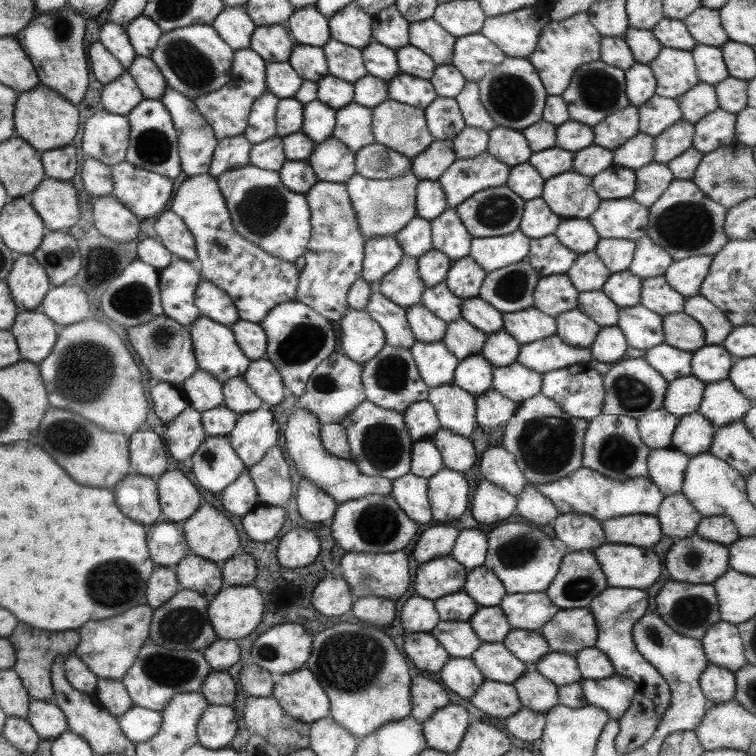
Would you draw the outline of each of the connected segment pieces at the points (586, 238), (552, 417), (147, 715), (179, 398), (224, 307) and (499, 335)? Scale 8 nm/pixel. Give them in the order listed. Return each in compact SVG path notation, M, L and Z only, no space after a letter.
M562 219L555 229L557 240L574 253L593 251L600 239L587 219Z
M540 392L518 404L506 422L501 446L514 456L515 464L531 485L566 477L581 468L582 442L587 421L566 414Z
M132 705L125 713L116 717L125 738L133 743L145 742L157 734L162 723L160 712Z
M153 381L149 385L149 398L155 416L167 424L188 408L186 398L178 386L163 381Z
M201 280L198 283L194 304L201 316L207 317L213 322L230 326L239 319L235 306L225 292L211 282Z
M505 330L487 334L479 354L492 367L503 367L516 362L520 345Z

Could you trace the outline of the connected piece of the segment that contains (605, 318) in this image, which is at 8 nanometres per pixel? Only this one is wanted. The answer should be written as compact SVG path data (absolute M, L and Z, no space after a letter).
M603 291L579 293L577 307L587 318L593 319L600 327L615 326L618 318L618 307L607 298Z

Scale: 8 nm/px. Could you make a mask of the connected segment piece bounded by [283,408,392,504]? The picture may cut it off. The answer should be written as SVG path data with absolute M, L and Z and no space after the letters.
M293 408L291 411L283 430L283 438L285 438L287 456L293 460L296 471L302 479L307 479L321 488L323 492L333 498L335 504L363 498L373 493L377 495L390 494L392 480L365 476L361 474L351 459L337 458L321 446L320 426L315 415L305 408L298 408L298 410Z

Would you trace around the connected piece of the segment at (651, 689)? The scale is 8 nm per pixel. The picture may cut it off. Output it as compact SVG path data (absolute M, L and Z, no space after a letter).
M607 587L593 598L587 607L593 615L597 629L597 640L594 647L609 659L615 675L628 678L631 682L634 682L636 690L653 702L657 720L661 721L665 709L669 707L669 688L659 672L637 652L632 639L633 625L648 611L647 606L647 594L643 590Z

